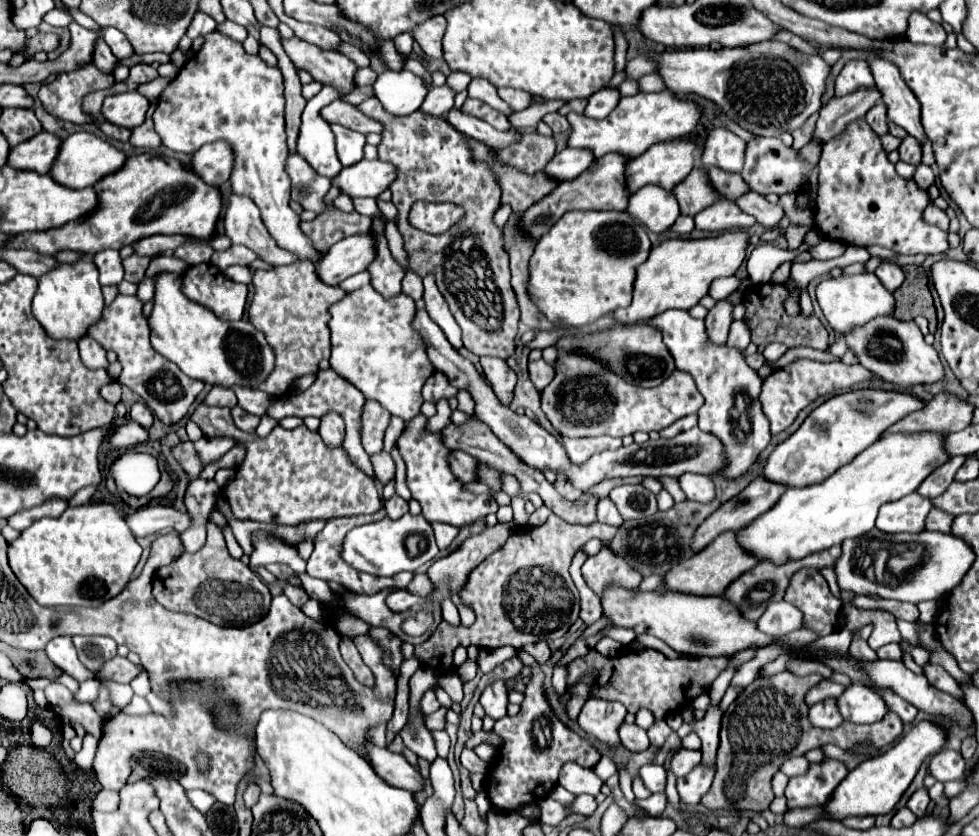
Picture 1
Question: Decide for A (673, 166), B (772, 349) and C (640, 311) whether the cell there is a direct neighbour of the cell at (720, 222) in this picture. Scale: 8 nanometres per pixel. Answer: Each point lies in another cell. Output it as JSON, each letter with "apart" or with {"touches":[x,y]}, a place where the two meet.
{"A":"apart","B":"apart","C":{"touches":[726,230]}}

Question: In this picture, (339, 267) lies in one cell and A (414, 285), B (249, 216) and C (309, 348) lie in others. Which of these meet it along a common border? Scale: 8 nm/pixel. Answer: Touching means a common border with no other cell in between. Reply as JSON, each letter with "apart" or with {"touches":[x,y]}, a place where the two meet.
{"A":"apart","B":"apart","C":{"touches":[322,280]}}

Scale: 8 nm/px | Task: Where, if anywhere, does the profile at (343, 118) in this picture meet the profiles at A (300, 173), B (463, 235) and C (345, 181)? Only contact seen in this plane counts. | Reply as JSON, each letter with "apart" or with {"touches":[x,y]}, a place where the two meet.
{"A":"apart","B":{"touches":[372,118]},"C":"apart"}

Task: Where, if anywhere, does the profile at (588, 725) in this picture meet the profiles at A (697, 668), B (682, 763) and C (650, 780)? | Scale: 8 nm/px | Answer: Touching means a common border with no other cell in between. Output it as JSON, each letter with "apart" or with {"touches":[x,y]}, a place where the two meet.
{"A":{"touches":[612,700]},"B":"apart","C":"apart"}

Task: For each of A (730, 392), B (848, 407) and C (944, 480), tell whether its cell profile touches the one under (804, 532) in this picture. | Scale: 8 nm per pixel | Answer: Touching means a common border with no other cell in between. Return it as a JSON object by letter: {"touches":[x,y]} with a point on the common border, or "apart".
{"A":"apart","B":{"touches":[839,467]},"C":{"touches":[932,472]}}

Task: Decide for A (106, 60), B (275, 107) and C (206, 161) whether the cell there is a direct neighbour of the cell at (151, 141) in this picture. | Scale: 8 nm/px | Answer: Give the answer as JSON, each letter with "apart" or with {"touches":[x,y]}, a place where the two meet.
{"A":"apart","B":{"touches":[156,132]},"C":"apart"}

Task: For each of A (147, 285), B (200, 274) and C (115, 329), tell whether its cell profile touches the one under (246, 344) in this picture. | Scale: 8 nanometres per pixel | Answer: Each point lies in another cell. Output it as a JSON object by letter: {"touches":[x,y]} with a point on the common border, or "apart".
{"A":{"touches":[154,286]},"B":{"touches":[205,305]},"C":{"touches":[169,359]}}

